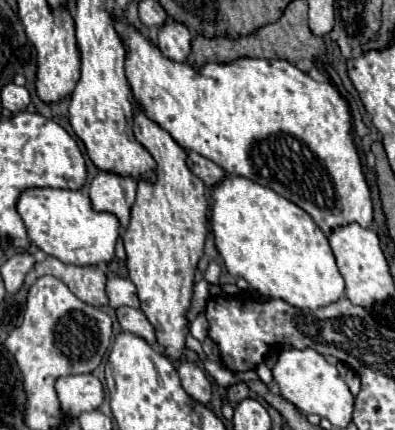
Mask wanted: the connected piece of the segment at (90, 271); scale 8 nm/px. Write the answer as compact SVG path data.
M47 257L45 261L35 263L31 273L33 273L33 277L29 277L31 281L43 275L53 275L61 279L81 301L93 307L107 305L107 293L105 293L107 275L99 267L77 267L61 263L55 257Z

